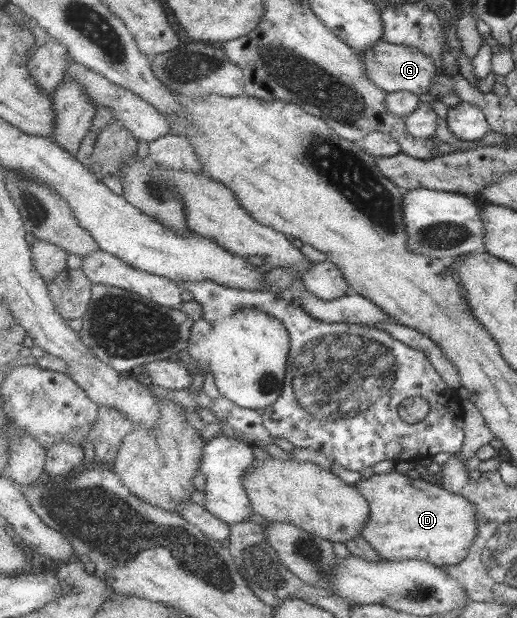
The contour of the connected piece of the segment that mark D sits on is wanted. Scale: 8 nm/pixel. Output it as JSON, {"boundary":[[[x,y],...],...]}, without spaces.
{"boundary":[[[403,473],[374,474],[356,483],[368,499],[370,517],[360,532],[383,560],[404,561],[419,559],[435,566],[450,567],[463,562],[476,542],[478,526],[476,506],[464,495],[453,494],[441,484],[408,478]]]}

